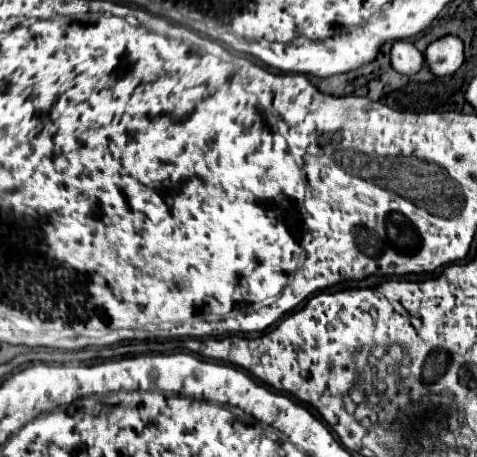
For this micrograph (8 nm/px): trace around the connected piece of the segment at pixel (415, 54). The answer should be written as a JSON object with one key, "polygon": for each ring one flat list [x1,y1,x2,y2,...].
{"polygon":[[395,41,391,47,391,65,395,71,403,67,401,75,415,75,425,65,425,57,411,41]]}

